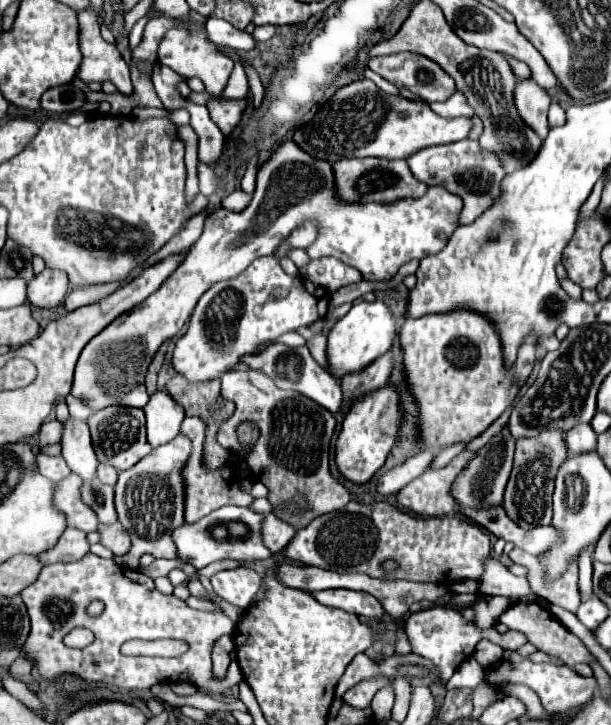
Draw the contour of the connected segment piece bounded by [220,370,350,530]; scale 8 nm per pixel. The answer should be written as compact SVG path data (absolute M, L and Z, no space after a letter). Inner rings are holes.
M230 370L222 376L222 398L234 402L236 410L230 420L220 424L220 444L228 452L238 452L238 434L234 428L240 422L252 422L258 426L260 434L256 444L244 454L244 462L250 472L268 488L268 502L272 512L288 522L294 530L306 528L314 518L340 510L346 502L350 502L350 492L330 476L328 468L328 448L330 438L334 434L336 420L330 412L322 410L323 414L304 414L302 398L288 398L286 390L280 390L272 384L268 376L262 376L258 370ZM318 424L324 426L308 426ZM296 496L304 496L310 504L310 512L302 514L286 514L286 504Z

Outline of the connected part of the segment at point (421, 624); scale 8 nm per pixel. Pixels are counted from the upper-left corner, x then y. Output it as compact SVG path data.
M426 608L422 612L410 614L406 620L406 634L410 638L410 644L414 648L416 654L426 656L428 660L434 662L434 666L438 668L438 672L442 672L444 680L450 680L450 676L454 674L454 670L474 654L476 644L483 638L498 644L503 649L518 650L527 643L527 638L522 632L512 632L508 630L504 634L499 633L494 627L480 630L474 622L464 620L464 616L456 610L448 610L448 608Z

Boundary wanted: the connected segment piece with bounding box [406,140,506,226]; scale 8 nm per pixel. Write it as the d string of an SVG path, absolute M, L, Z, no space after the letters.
M460 140L454 144L424 148L424 150L416 152L414 156L410 156L406 162L408 162L412 174L420 182L424 182L428 186L436 186L436 184L444 186L450 192L456 192L464 200L464 210L458 220L460 226L472 224L476 220L476 216L482 214L482 210L490 208L490 204L500 194L500 180L506 174L498 156L482 150L478 146L478 142L474 142L474 140Z

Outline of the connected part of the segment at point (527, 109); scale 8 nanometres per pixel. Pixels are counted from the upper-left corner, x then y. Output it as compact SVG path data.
M522 80L516 86L514 100L522 120L526 120L526 124L530 124L530 128L534 128L538 136L542 136L544 140L548 134L548 118L546 118L550 106L548 92L538 84L534 84L534 80Z

